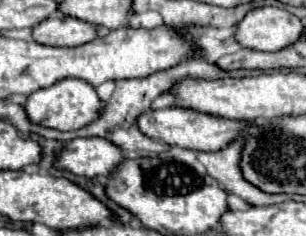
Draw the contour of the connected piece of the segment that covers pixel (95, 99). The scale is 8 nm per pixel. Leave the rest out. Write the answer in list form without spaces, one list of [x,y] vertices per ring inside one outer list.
[[[62,79],[48,89],[38,89],[36,93],[32,93],[24,103],[24,107],[30,121],[58,131],[72,131],[72,129],[82,129],[90,125],[94,119],[98,119],[102,111],[102,101],[90,83],[82,79]]]

